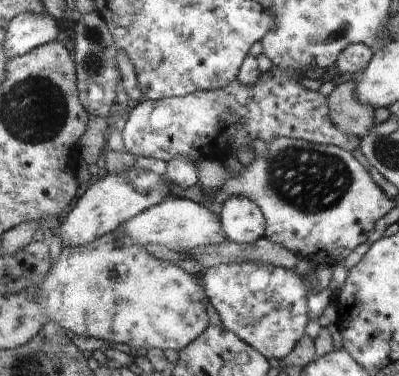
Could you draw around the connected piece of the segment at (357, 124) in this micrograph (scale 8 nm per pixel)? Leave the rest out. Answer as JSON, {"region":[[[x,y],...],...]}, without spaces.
{"region":[[[359,75],[353,76],[348,82],[337,85],[333,89],[329,95],[329,114],[339,130],[363,138],[369,134],[373,126],[375,110],[357,100],[355,86]]]}

